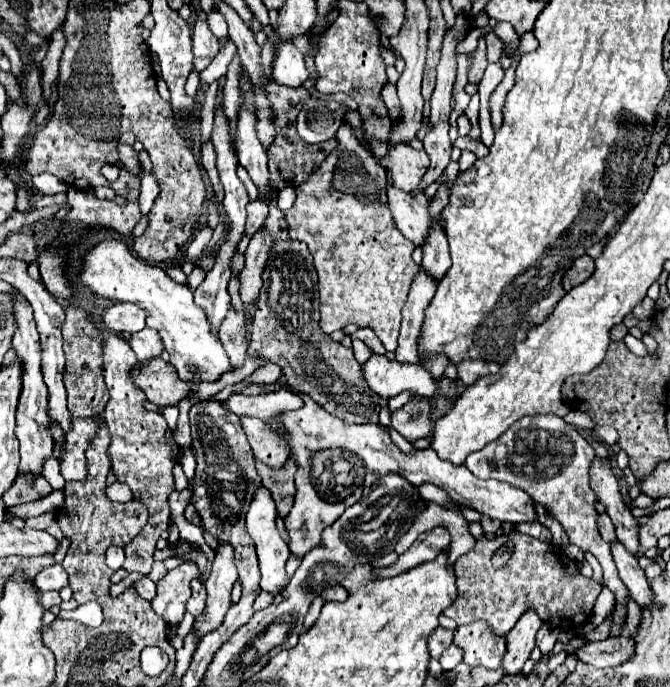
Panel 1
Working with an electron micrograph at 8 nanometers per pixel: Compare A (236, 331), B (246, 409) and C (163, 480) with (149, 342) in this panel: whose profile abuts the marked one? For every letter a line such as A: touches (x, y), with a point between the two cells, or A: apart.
A: apart
B: apart
C: touches (132, 350)

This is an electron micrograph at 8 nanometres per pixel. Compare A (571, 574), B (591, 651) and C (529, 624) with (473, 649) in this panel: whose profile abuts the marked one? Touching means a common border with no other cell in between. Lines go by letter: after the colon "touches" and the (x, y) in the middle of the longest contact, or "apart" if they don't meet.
A: touches (488, 626)
B: apart
C: touches (504, 651)

